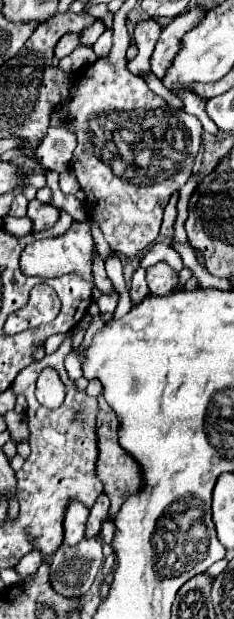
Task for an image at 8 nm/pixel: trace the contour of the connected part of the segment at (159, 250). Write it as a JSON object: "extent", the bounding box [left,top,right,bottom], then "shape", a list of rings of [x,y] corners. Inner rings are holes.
{"extent":[141,243,183,271],"shape":[[[155,243],[155,245],[147,251],[147,255],[143,257],[141,265],[143,265],[143,267],[151,267],[151,265],[155,265],[155,263],[159,263],[159,261],[165,261],[165,263],[171,265],[175,271],[181,271],[181,269],[183,269],[181,257],[179,257],[171,247]]]}

